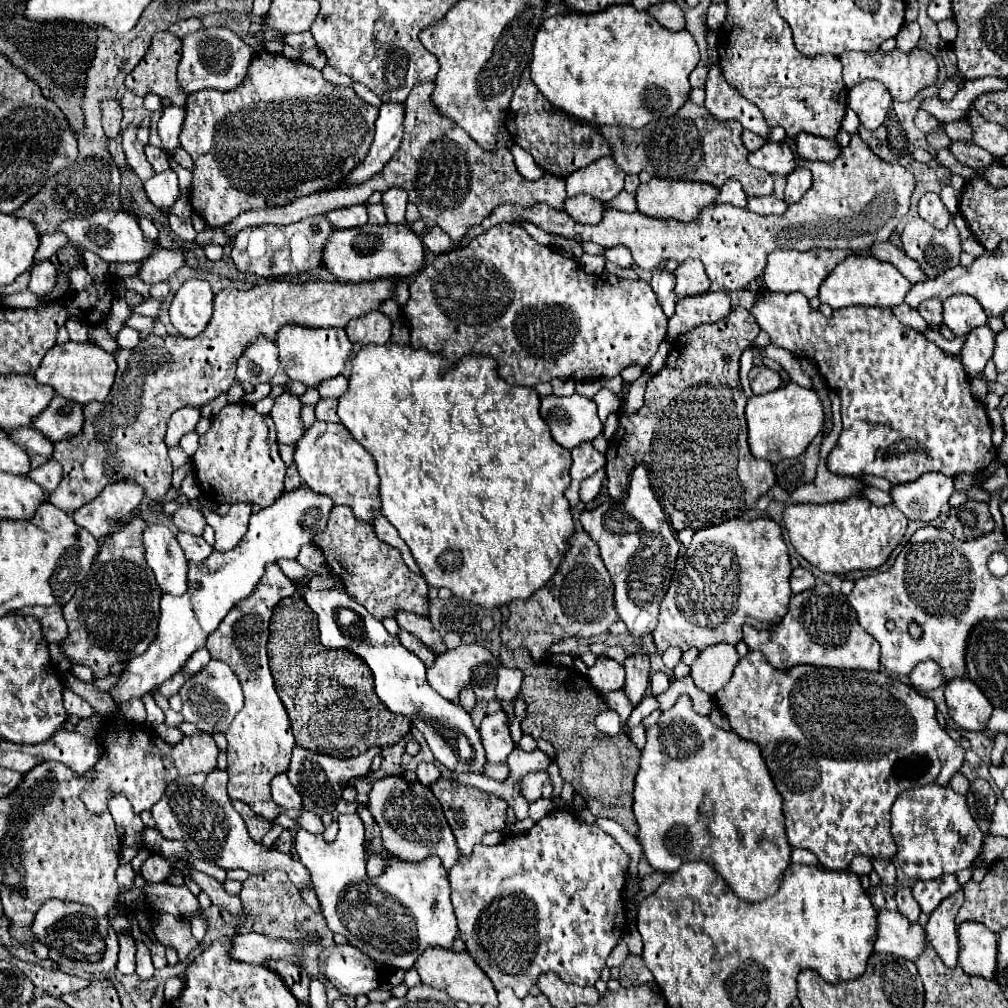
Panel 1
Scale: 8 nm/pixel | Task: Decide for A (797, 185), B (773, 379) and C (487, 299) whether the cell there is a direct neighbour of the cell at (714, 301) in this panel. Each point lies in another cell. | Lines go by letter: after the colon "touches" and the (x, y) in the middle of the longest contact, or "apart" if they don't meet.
A: apart
B: apart
C: touches (667, 329)

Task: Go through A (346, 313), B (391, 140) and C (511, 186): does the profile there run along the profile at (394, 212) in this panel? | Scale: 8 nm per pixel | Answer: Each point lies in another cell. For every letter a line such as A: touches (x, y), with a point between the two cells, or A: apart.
A: apart
B: apart
C: touches (401, 187)

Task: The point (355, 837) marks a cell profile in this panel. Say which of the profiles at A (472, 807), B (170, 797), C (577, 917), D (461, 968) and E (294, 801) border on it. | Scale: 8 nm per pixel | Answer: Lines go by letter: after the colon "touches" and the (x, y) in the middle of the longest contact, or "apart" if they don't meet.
A: apart
B: touches (305, 868)
C: touches (452, 903)
D: touches (429, 946)
E: apart

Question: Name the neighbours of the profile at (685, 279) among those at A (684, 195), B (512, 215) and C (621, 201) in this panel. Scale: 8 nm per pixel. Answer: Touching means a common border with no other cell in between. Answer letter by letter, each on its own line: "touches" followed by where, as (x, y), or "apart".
A: apart
B: touches (702, 264)
C: apart

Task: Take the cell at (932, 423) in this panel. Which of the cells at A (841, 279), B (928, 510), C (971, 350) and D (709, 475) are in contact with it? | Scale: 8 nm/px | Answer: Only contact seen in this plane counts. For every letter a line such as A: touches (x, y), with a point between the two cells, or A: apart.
A: touches (862, 305)
B: touches (925, 472)
C: touches (963, 367)
D: touches (755, 319)

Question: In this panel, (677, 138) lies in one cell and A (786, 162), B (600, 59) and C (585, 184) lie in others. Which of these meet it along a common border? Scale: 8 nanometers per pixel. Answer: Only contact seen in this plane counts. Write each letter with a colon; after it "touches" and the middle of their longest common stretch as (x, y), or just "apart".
A: touches (756, 167)
B: touches (645, 124)
C: touches (618, 165)

